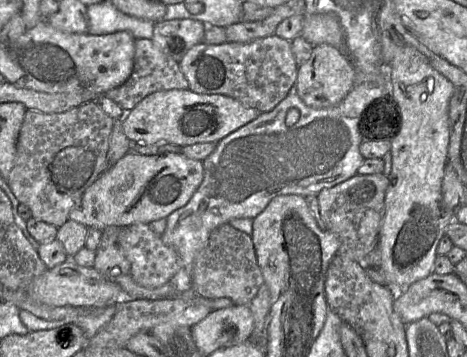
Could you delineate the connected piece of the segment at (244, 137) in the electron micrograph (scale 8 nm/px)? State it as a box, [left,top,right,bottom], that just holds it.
[116,82,389,300]

